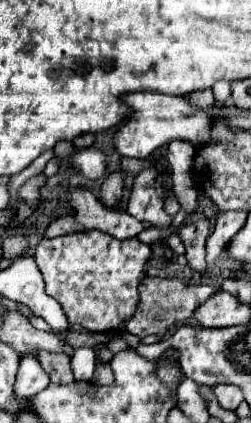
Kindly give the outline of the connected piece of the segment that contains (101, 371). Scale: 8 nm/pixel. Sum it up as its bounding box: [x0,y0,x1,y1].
[91,362,113,386]

